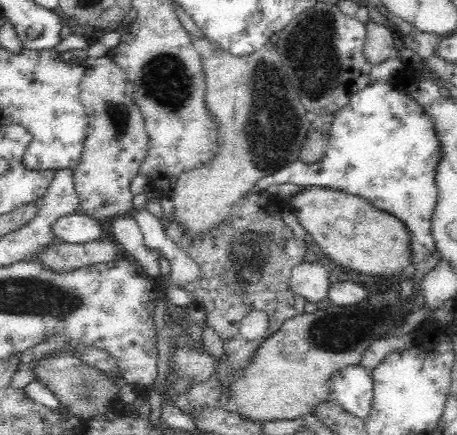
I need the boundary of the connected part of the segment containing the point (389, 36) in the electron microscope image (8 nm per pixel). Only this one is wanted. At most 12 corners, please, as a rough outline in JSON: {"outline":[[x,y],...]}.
{"outline":[[368,22],[364,58],[373,66],[395,57],[392,29]]}

